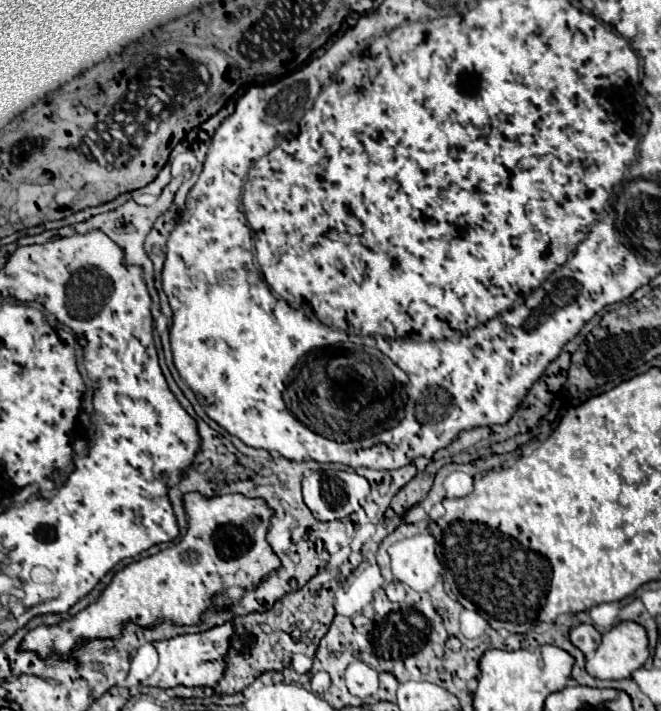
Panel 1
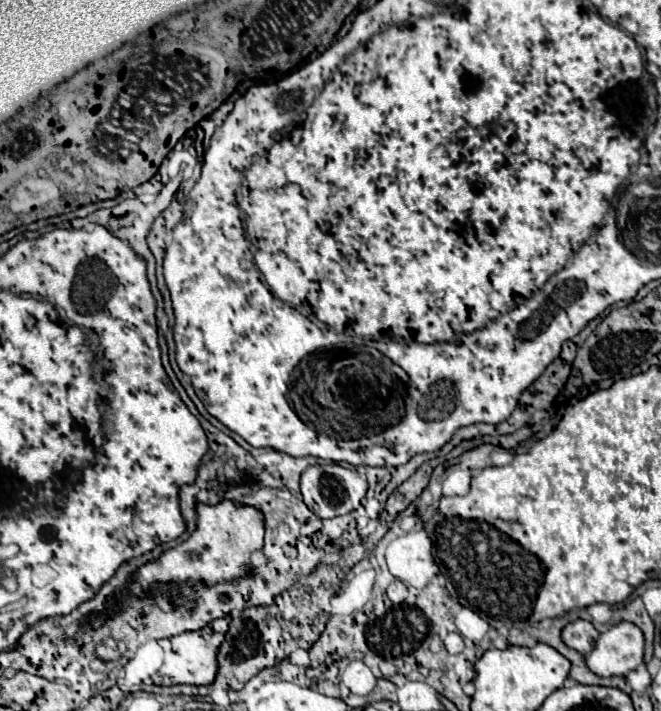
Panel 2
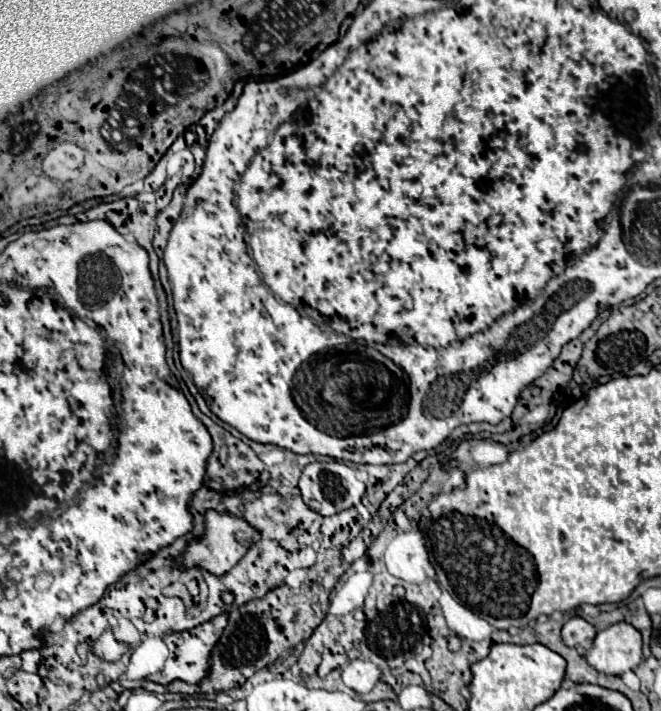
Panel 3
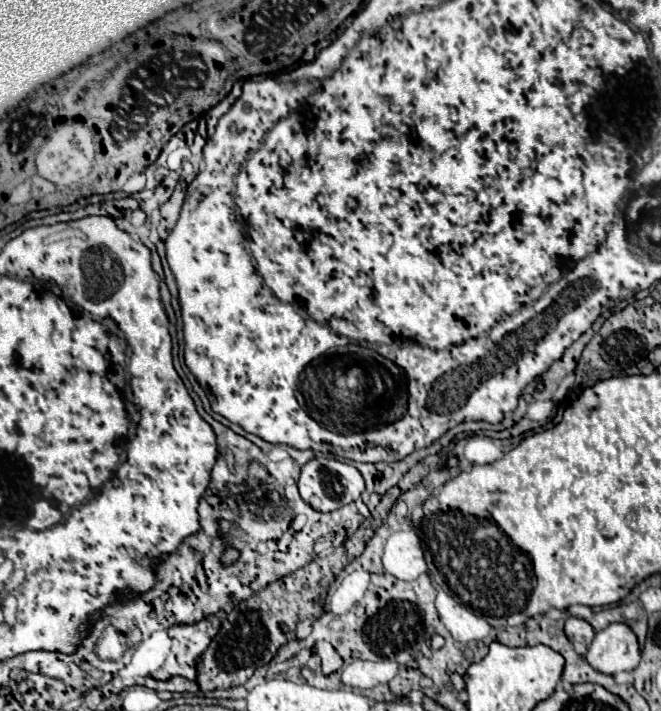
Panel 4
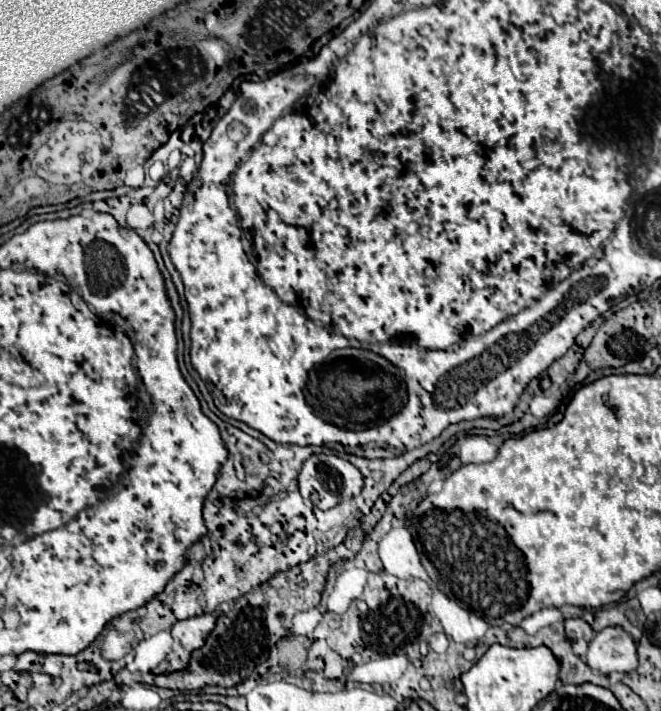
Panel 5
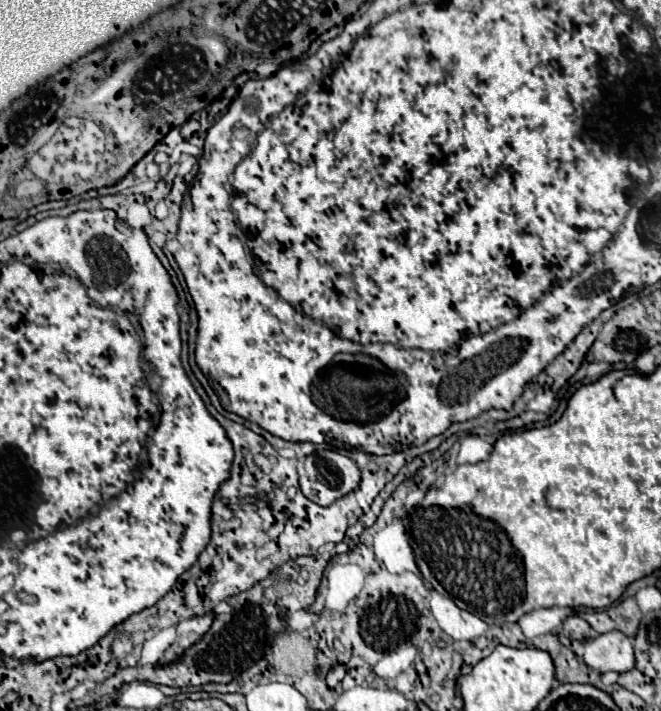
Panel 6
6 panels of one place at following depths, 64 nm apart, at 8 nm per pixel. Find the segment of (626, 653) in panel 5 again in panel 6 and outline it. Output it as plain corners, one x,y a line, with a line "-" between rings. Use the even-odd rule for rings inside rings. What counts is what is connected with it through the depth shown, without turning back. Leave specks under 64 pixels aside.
618,630
600,634
598,638
586,642
584,662
600,672
628,672
634,668
632,640

